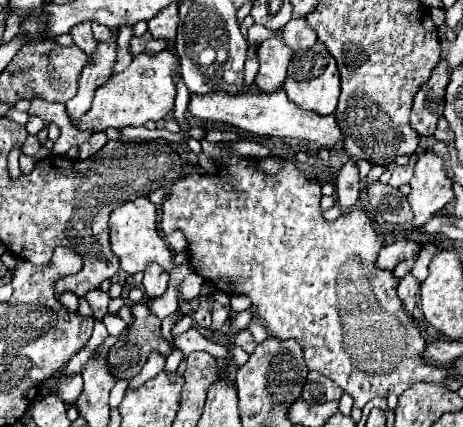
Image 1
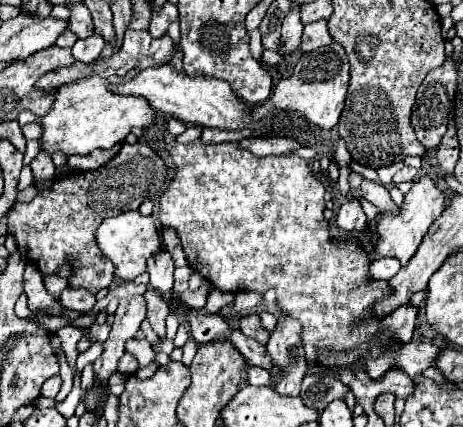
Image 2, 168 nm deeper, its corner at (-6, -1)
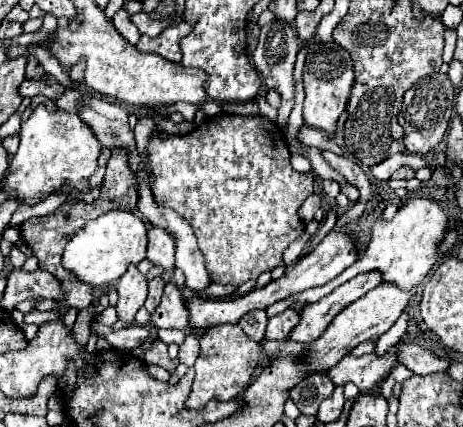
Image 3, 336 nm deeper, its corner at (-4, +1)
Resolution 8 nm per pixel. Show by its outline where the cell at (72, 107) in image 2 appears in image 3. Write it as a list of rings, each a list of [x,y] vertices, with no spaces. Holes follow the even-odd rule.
[[[37,106],[29,120],[21,126],[21,144],[11,160],[9,172],[1,188],[5,194],[15,192],[15,200],[21,204],[37,204],[59,188],[77,188],[79,192],[91,192],[89,178],[97,172],[97,158],[101,144],[95,134],[81,122],[77,114],[65,110],[49,112],[45,106]]]

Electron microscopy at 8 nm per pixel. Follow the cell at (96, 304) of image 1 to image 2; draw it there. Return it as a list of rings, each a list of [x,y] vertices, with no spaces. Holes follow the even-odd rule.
[[[65,288],[63,294],[61,294],[61,304],[65,308],[71,308],[71,310],[77,310],[81,314],[87,314],[93,310],[93,306],[97,304],[97,298],[91,296],[91,292],[79,288],[79,290],[71,290],[71,288]]]

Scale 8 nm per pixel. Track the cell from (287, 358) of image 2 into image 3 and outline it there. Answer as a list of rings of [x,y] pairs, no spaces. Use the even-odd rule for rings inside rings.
[[[289,308],[289,310],[269,318],[265,338],[267,340],[285,340],[297,322],[299,322],[299,312]]]

